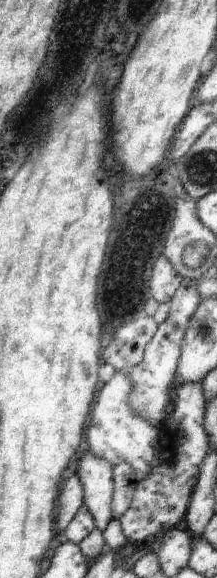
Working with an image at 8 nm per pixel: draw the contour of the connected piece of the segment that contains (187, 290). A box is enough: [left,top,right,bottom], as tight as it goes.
[127,278,201,429]

